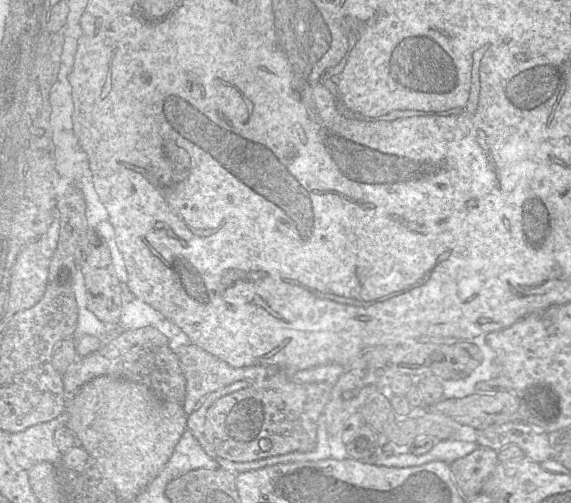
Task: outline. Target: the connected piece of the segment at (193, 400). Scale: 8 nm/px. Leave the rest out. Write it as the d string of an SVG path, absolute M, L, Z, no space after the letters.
M194 343L168 344L168 347L178 356L182 372L186 379L186 397L182 407L186 415L190 415L209 394L229 386L237 381L258 381L274 375L278 369L271 366L249 366L234 368L225 361L203 350Z

